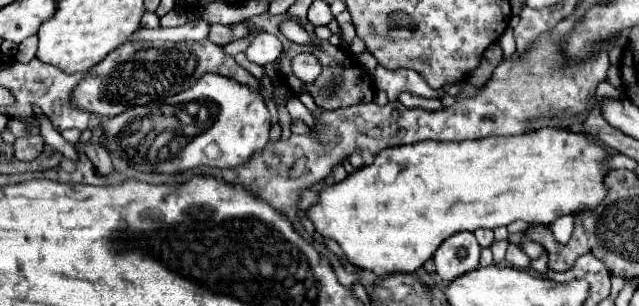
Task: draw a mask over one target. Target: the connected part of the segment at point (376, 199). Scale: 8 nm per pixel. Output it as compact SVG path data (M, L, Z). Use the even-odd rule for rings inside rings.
M542 127L518 137L486 137L484 141L418 141L416 145L396 145L396 149L378 153L374 163L356 169L344 181L324 185L318 193L318 201L306 209L306 217L322 237L330 237L340 245L344 257L354 267L368 269L378 277L396 273L412 275L452 233L476 231L478 227L496 229L516 219L526 223L552 223L562 215L594 209L606 193L602 183L606 175L606 155L608 153L590 143L584 133L556 127ZM384 157L402 169L392 183L384 183L378 175Z

